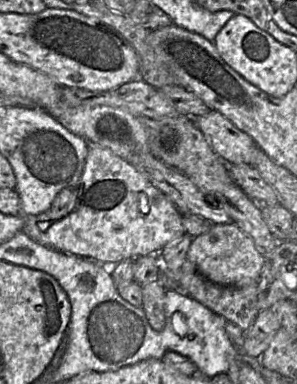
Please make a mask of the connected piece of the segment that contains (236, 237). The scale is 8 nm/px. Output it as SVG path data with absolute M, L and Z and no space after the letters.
M233 222L212 224L207 232L193 237L186 258L209 281L235 287L256 283L265 261L265 256L257 251L253 239Z

